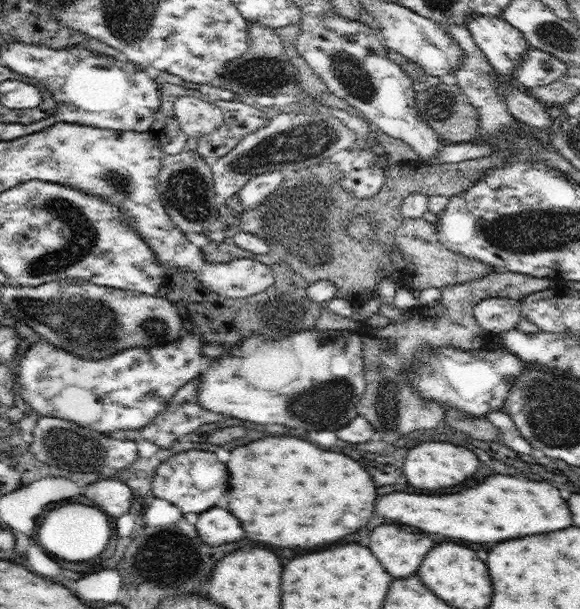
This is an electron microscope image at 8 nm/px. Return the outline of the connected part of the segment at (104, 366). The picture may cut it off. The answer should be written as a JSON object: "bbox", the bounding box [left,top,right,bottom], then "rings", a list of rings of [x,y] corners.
{"bbox":[17,334,203,435],"rings":[[[186,334],[164,346],[154,346],[151,349],[146,346],[131,347],[102,359],[88,359],[79,358],[41,340],[25,351],[17,365],[20,395],[40,415],[65,419],[104,435],[116,430],[140,430],[148,427],[154,417],[158,417],[168,407],[180,387],[203,372],[202,346],[200,335]]]}

